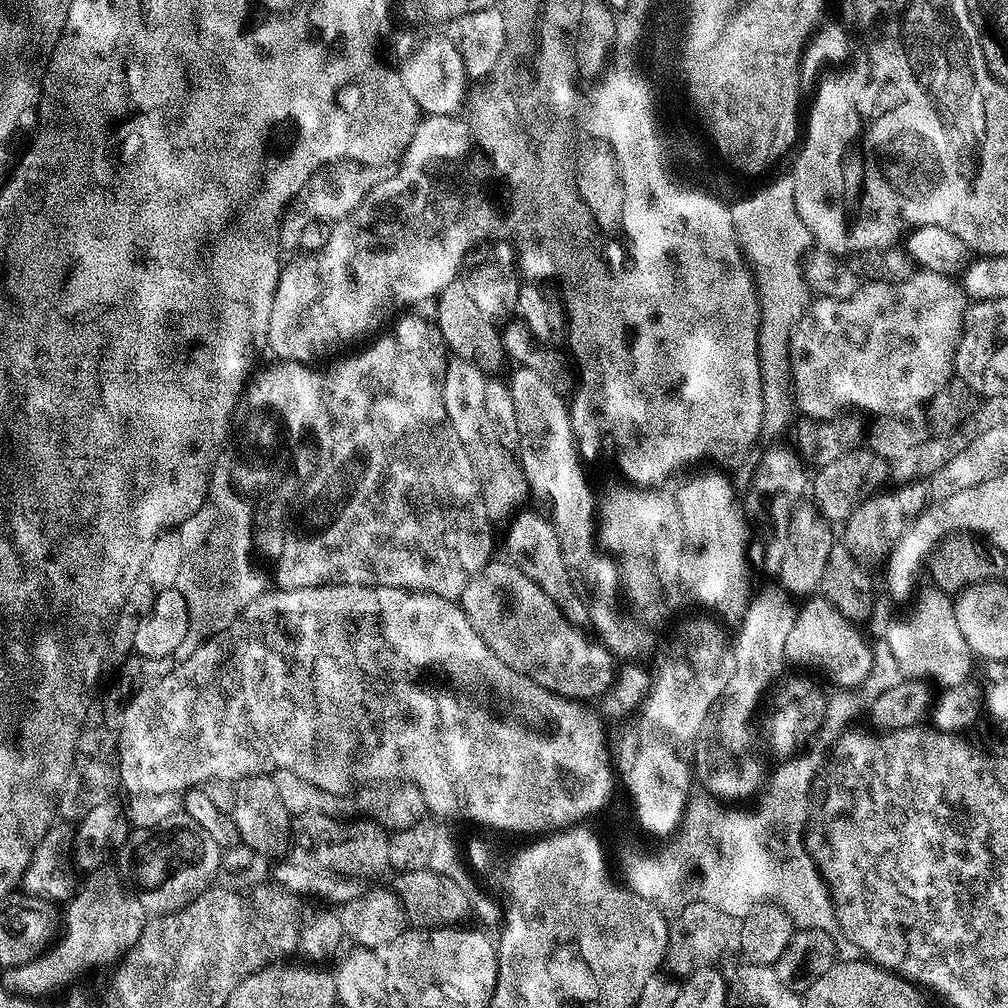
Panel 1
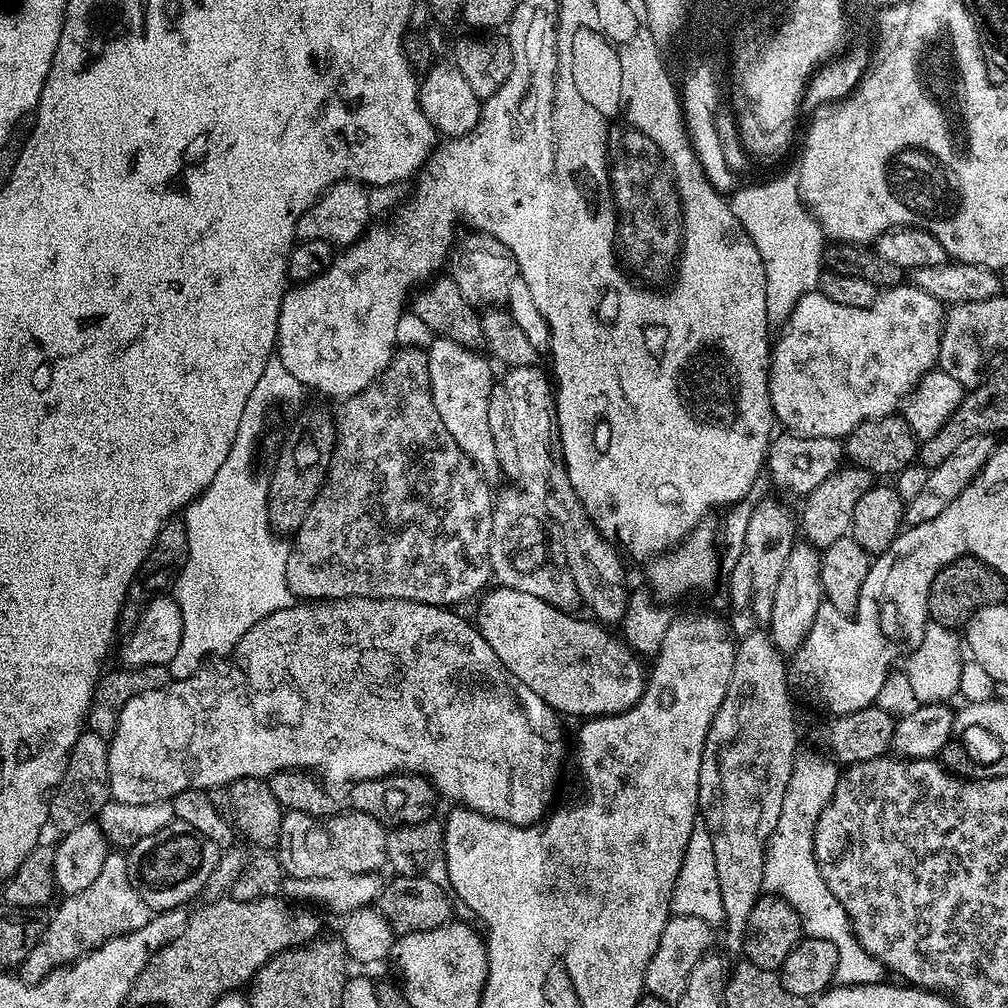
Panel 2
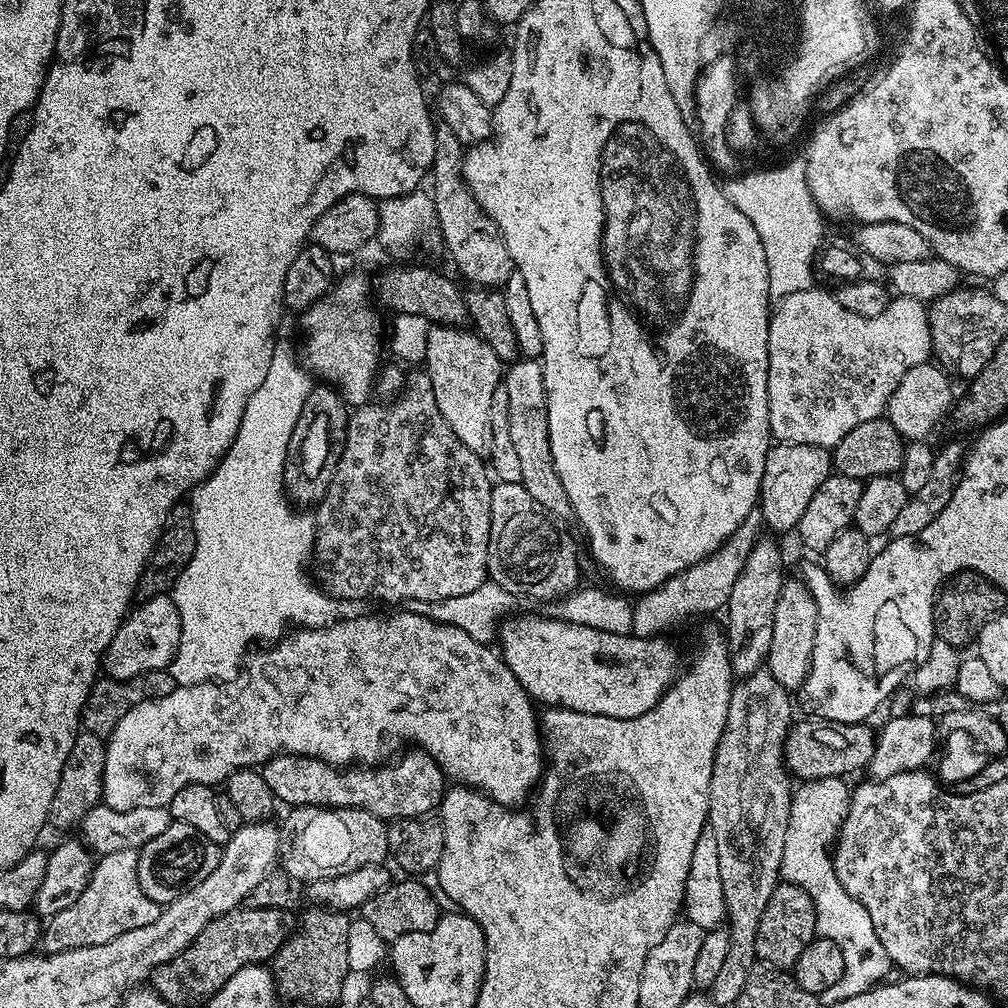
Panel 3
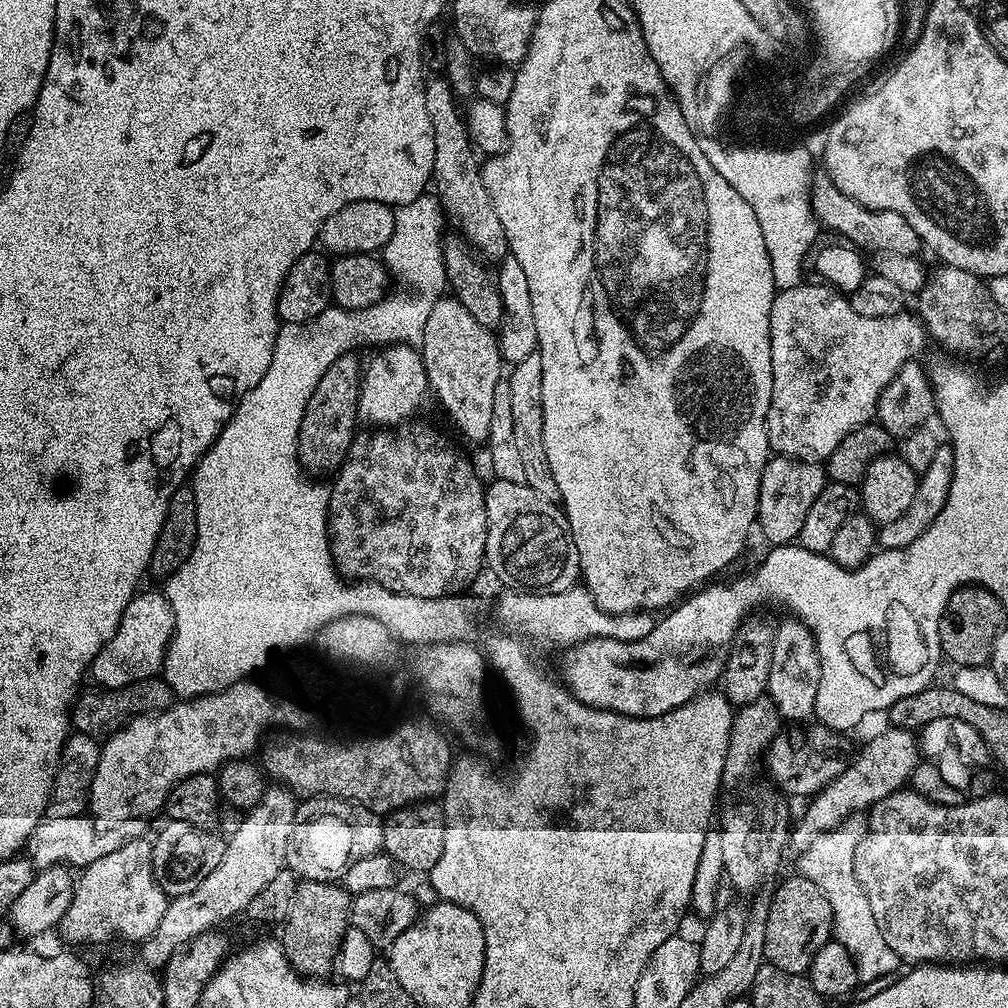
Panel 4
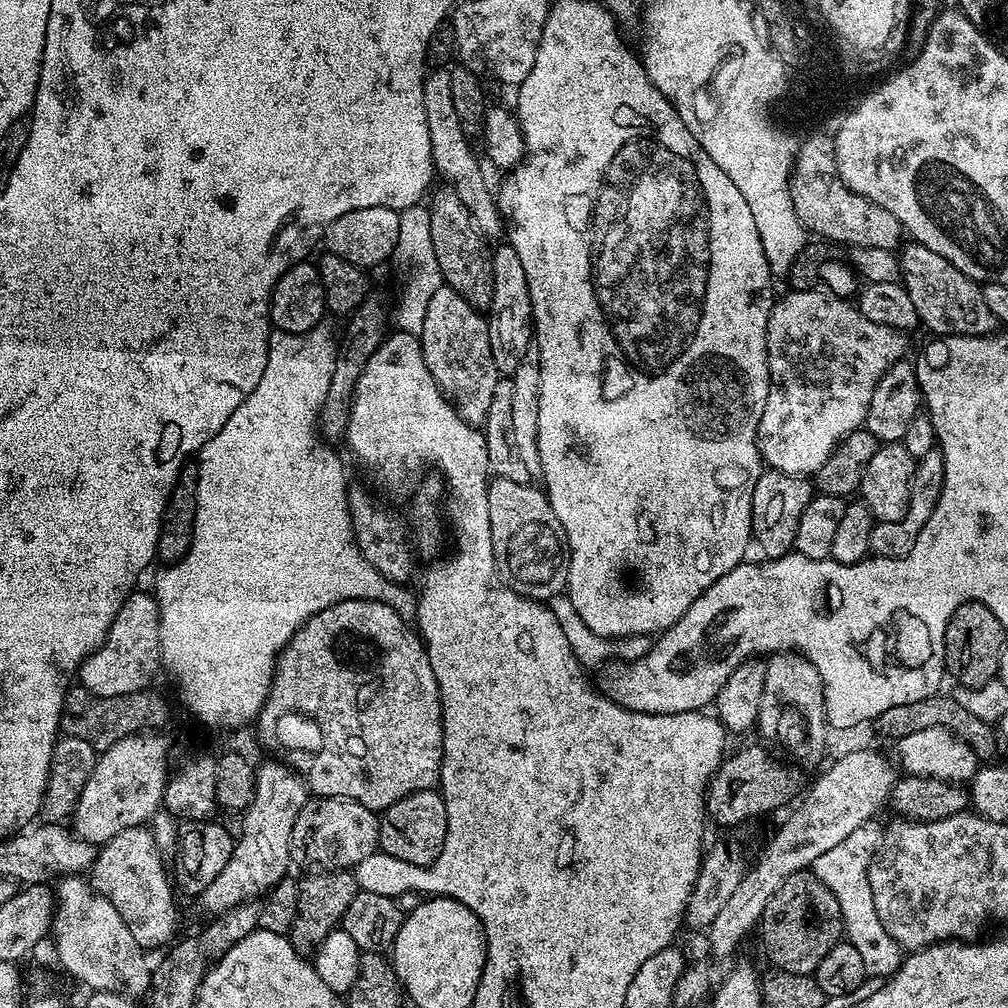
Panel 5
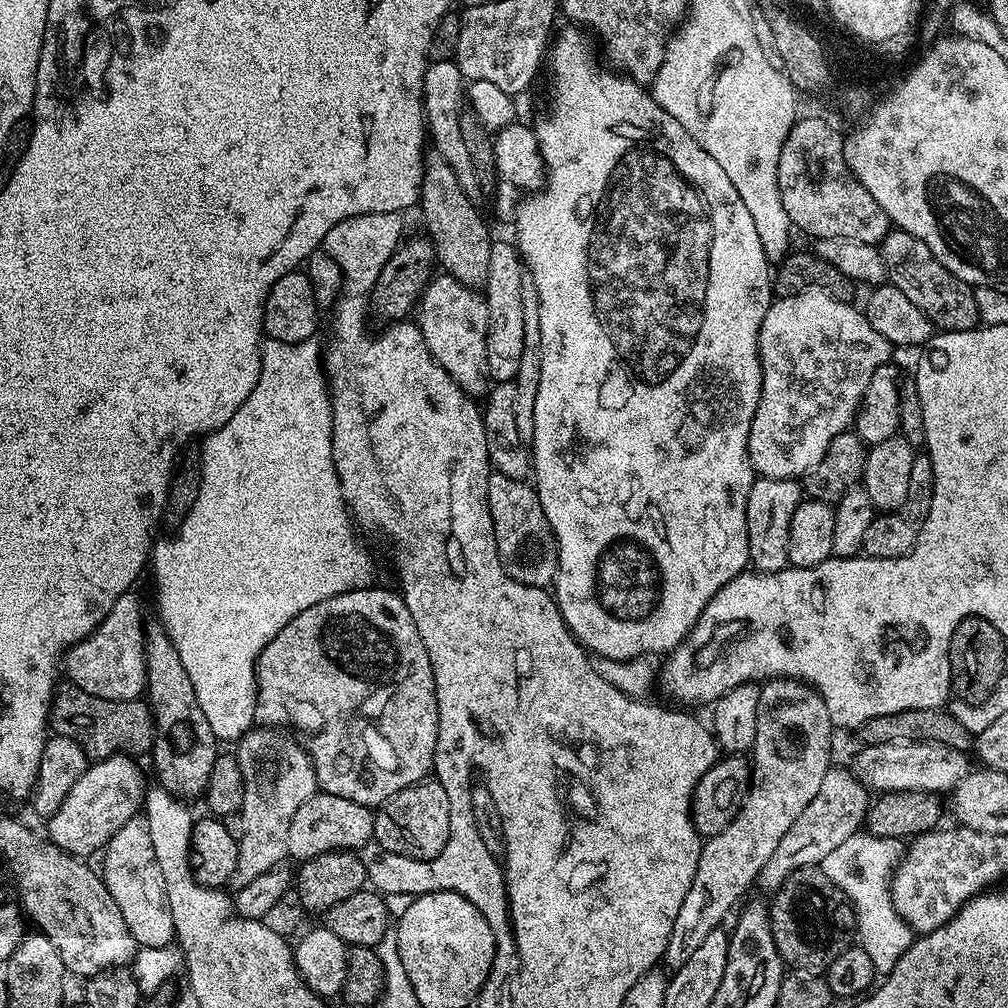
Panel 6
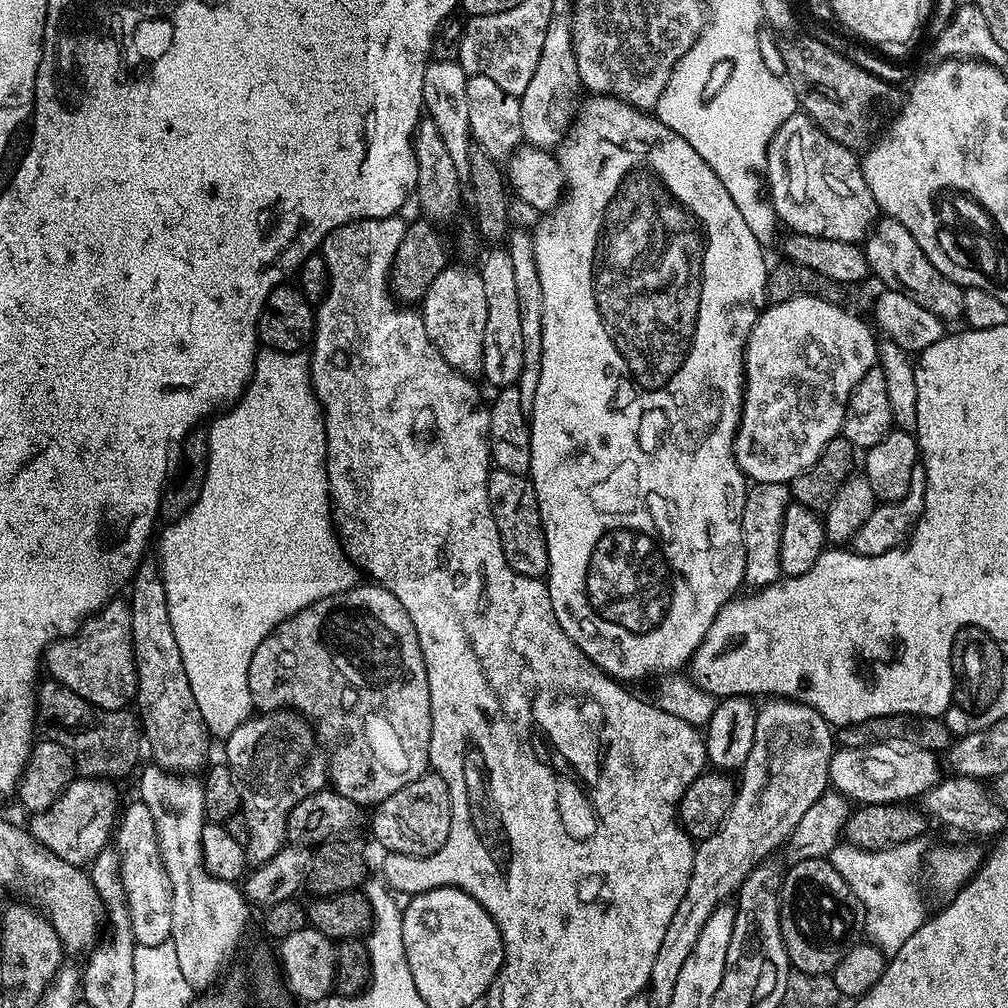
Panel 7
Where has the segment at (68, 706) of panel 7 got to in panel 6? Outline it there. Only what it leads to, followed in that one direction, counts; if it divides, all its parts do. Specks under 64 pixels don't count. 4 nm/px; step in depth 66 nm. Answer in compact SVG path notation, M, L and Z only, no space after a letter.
M64 682L57 687L52 698L50 728L57 736L73 739L84 748L89 761L95 762L117 754L136 758L139 752L151 753L156 722L152 719L152 709L143 699L106 701L104 698L92 697L74 684Z

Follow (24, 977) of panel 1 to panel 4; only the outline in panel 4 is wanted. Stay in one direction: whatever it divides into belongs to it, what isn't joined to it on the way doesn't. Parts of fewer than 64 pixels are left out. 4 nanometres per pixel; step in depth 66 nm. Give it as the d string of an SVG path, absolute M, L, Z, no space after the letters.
M147 839L131 840L118 850L98 858L98 862L90 862L79 873L72 890L72 901L62 914L58 925L58 933L68 944L96 944L107 936L121 936L124 940L143 942L158 930L158 922L162 922L162 914L166 914L169 897L158 886L152 873L152 845Z

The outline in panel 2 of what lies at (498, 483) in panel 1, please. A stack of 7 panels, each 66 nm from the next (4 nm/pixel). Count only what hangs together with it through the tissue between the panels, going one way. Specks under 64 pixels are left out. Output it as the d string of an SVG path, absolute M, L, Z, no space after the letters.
M433 339L428 354L428 373L432 383L432 401L434 410L442 418L446 430L458 446L475 462L476 469L484 475L485 480L495 482L502 476L500 448L494 442L490 430L488 407L492 401L492 368L487 355L479 356L476 348L467 348L453 340Z

